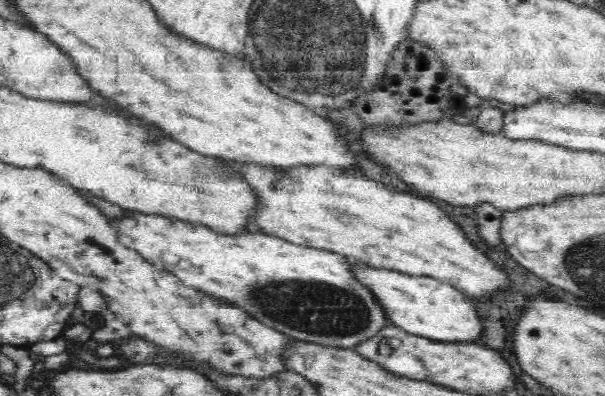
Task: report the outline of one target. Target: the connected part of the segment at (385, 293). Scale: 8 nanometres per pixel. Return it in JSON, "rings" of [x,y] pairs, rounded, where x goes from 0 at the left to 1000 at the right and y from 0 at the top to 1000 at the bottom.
{"rings":[[[587,657],[575,669],[575,689],[582,689],[582,705],[617,747],[641,816],[711,856],[787,864],[793,806],[787,801],[780,765],[767,760],[767,745],[747,720],[709,694],[678,694],[651,677],[618,674]]]}

